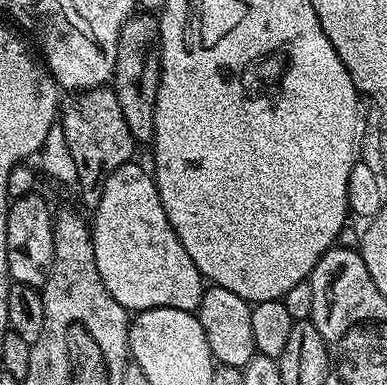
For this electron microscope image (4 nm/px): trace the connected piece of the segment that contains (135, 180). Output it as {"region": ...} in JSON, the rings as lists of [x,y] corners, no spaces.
{"region":[[[127,162],[110,172],[102,188],[102,200],[98,200],[91,215],[98,276],[102,276],[106,292],[129,312],[163,306],[199,311],[206,279],[198,272],[194,260],[190,260],[186,248],[182,248],[182,240],[178,240],[166,216],[166,208],[162,208],[155,177],[138,162]]]}

